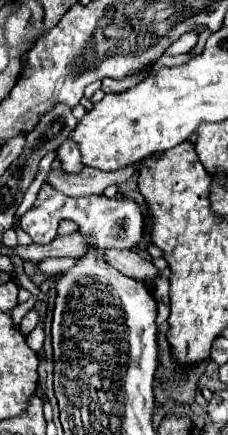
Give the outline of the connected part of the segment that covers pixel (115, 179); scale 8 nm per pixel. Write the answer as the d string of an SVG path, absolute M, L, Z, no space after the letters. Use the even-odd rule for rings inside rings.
M137 165L117 169L117 171L97 171L93 167L83 167L81 173L69 175L59 169L51 169L47 183L51 183L57 191L71 195L71 197L85 197L93 193L103 193L109 185L121 185L125 183Z

